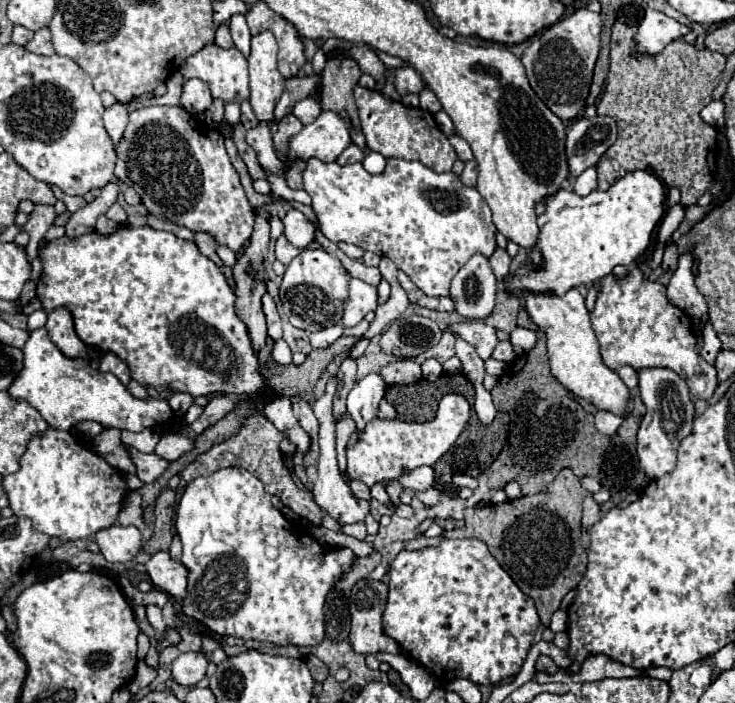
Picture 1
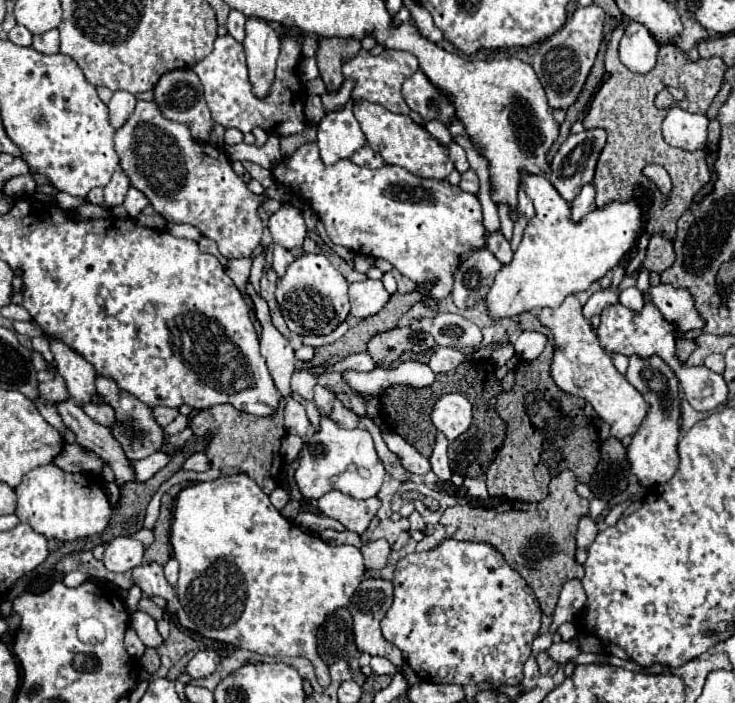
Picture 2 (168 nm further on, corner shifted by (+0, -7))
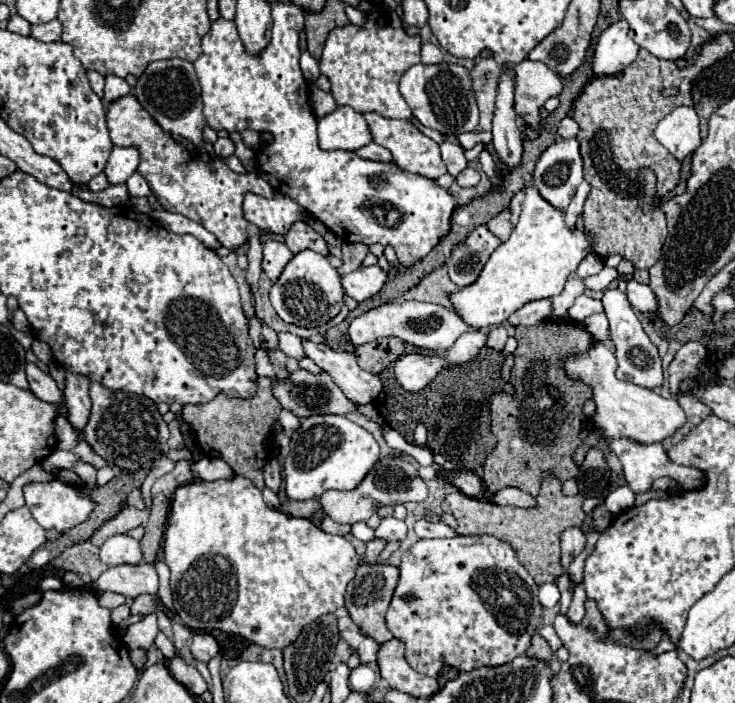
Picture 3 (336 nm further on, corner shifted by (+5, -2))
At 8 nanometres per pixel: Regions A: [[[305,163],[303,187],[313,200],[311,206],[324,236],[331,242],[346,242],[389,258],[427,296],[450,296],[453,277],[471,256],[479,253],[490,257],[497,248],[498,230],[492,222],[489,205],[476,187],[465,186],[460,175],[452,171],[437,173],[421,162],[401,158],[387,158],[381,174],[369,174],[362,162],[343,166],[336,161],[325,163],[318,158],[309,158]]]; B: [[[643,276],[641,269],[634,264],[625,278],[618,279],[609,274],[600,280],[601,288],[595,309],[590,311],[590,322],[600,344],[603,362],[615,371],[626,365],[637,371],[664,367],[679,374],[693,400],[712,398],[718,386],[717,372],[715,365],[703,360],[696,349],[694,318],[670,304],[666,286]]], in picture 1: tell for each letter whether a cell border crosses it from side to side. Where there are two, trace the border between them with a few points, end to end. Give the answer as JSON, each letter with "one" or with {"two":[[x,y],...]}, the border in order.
{"A":"one","B":"one"}

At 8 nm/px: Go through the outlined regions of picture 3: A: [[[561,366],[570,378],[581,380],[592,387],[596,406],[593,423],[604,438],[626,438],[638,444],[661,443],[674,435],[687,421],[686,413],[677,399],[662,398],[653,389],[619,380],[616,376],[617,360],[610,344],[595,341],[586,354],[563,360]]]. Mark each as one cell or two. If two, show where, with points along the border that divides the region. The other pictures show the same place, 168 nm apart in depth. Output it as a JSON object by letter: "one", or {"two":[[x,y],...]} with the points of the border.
{"A":"one"}

